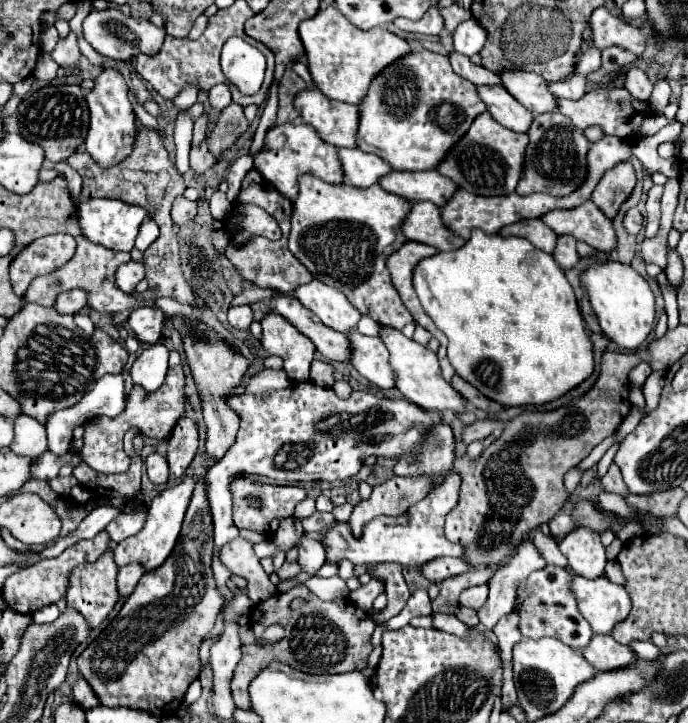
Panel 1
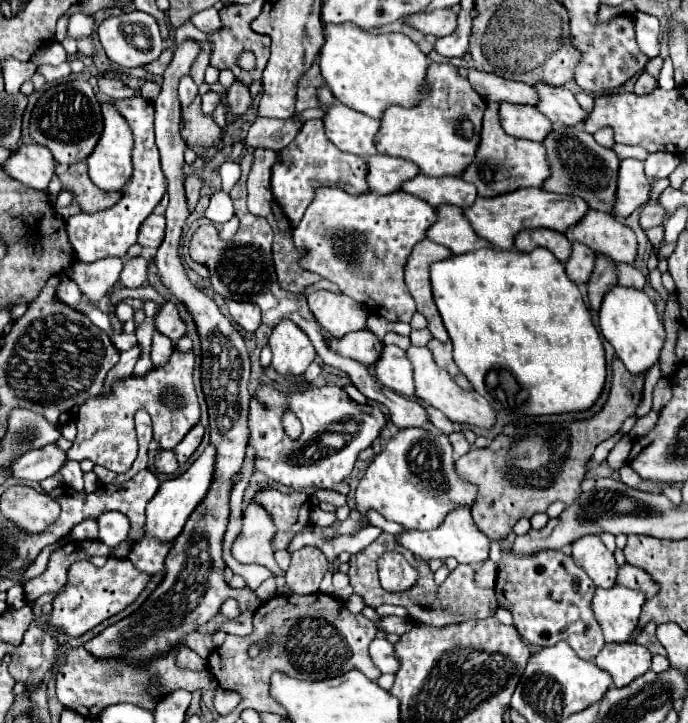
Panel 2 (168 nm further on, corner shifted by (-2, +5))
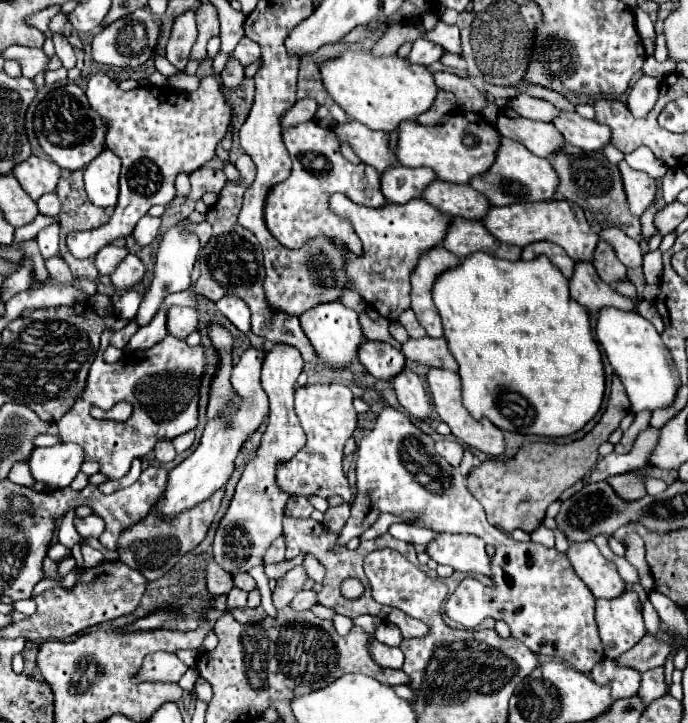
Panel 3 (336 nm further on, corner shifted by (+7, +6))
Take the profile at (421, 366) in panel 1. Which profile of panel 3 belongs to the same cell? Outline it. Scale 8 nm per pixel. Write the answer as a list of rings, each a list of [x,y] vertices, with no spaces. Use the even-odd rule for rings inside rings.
[[[431,368],[431,370],[427,372],[427,384],[429,384],[429,390],[431,390],[431,398],[435,400],[435,410],[437,410],[439,418],[451,428],[453,436],[459,438],[459,442],[467,444],[467,446],[473,448],[473,450],[485,452],[485,454],[491,456],[491,458],[503,456],[503,452],[505,452],[503,432],[501,432],[499,428],[495,428],[489,420],[479,420],[479,422],[477,422],[477,420],[467,412],[467,408],[461,404],[461,380],[459,380],[459,374],[457,374],[457,372]]]

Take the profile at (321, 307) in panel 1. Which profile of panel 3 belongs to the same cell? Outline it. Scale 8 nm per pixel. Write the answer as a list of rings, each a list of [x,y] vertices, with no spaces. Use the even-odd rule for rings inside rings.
[[[341,302],[319,304],[311,310],[307,310],[299,318],[299,322],[325,368],[343,370],[343,368],[349,368],[357,360],[357,352],[359,352],[359,346],[365,342],[365,336],[363,336],[361,324],[359,324],[359,316],[351,308],[345,308]]]

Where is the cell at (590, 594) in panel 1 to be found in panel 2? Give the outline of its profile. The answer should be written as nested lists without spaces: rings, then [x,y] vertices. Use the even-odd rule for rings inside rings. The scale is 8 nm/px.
[[[614,585],[610,589],[596,587],[592,611],[604,631],[604,639],[614,643],[628,641],[632,629],[638,625],[644,601],[644,593],[626,589],[622,585]]]

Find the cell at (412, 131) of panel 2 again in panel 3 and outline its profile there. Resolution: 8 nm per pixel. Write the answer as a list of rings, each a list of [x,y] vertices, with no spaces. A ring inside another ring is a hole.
[[[459,112],[453,114],[443,126],[421,126],[413,120],[403,122],[399,128],[399,144],[397,156],[399,162],[407,168],[427,166],[435,170],[439,180],[467,184],[471,178],[487,172],[497,158],[499,150],[499,132],[475,112]]]

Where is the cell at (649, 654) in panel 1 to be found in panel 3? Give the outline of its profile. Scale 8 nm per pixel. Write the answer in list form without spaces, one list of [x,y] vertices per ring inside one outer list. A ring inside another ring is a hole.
[[[655,668],[651,672],[645,672],[641,678],[641,688],[639,688],[639,698],[643,700],[645,706],[655,702],[657,698],[667,694],[667,684],[665,684],[665,670]]]

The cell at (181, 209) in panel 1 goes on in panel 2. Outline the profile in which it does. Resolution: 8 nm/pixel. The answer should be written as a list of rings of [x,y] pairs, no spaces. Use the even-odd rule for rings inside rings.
[[[188,175],[186,181],[184,181],[184,187],[186,187],[186,203],[188,203],[188,211],[192,213],[196,203],[198,203],[198,197],[200,197],[200,187],[202,187],[202,181],[196,177],[196,175]]]

